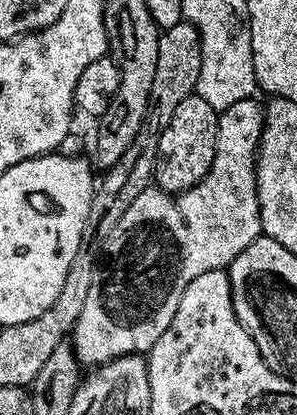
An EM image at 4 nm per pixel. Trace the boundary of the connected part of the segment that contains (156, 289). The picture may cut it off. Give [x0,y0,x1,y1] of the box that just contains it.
[73,97,264,369]

